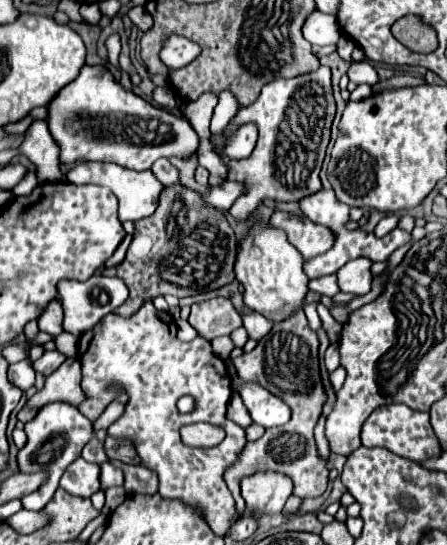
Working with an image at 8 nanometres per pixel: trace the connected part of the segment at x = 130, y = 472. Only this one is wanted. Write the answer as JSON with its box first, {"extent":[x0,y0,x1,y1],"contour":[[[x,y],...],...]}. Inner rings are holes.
{"extent":[110,460,158,494],"contour":[[[110,460],[114,466],[124,472],[124,490],[128,494],[156,494],[158,492],[158,476],[144,466],[126,464],[120,460]]]}

